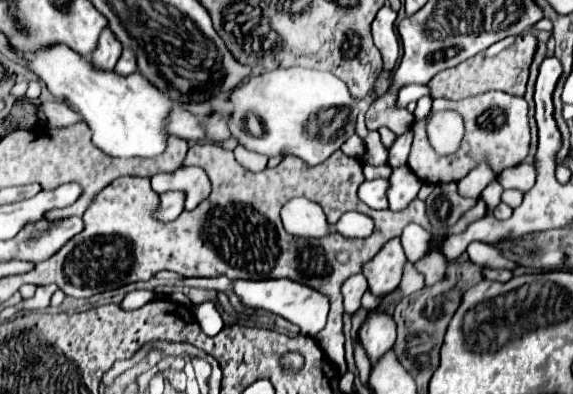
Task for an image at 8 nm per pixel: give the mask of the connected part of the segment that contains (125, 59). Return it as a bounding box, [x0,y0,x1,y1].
[115,48,137,76]

